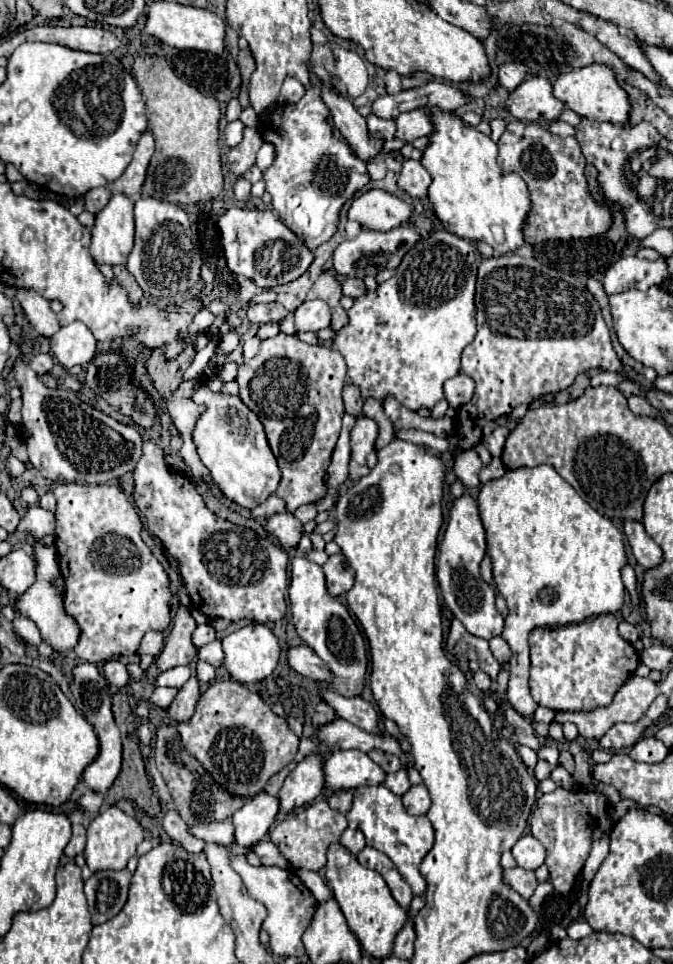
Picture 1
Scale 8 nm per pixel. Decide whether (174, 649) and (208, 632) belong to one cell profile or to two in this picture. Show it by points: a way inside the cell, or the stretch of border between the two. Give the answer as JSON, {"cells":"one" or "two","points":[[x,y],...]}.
{"cells":"two","points":[[197,625],[196,630],[192,635],[192,643],[194,643],[194,645],[198,648]]}

